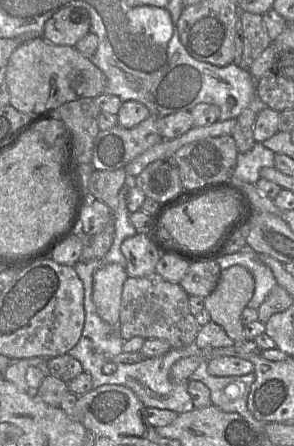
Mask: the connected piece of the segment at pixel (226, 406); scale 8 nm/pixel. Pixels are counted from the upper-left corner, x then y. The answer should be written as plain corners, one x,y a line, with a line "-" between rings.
204,361
191,374
190,380
200,381
210,389
211,404
228,413
238,413
252,427
265,427
266,422
258,421
247,406
247,399
255,374
242,376
217,377
208,372
207,362

